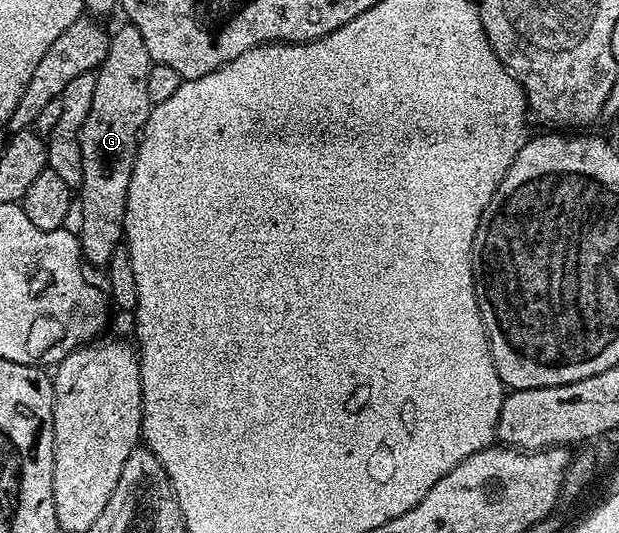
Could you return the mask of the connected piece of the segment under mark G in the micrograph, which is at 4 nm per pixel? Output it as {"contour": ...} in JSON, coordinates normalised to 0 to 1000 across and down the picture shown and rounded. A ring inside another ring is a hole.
{"contour":[[[199,45],[192,58],[178,66],[179,81],[170,98],[170,113],[152,133],[157,165],[150,171],[150,195],[144,201],[144,218],[131,240],[131,345],[124,358],[124,383],[131,390],[128,415],[128,473],[142,501],[170,503],[179,492],[183,473],[195,467],[200,452],[202,383],[208,368],[208,338],[215,330],[215,308],[225,276],[225,255],[244,208],[247,193],[241,188],[237,159],[241,135],[247,122],[241,90],[234,90],[234,73],[221,53]]]}

